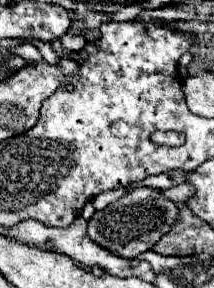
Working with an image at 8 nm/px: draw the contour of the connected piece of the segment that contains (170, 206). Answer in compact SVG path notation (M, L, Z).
M142 186L126 192L122 198L108 204L104 210L96 212L88 220L88 236L102 248L122 258L136 258L142 252L150 250L164 234L168 234L178 216L180 214L176 202L164 198L156 188Z

